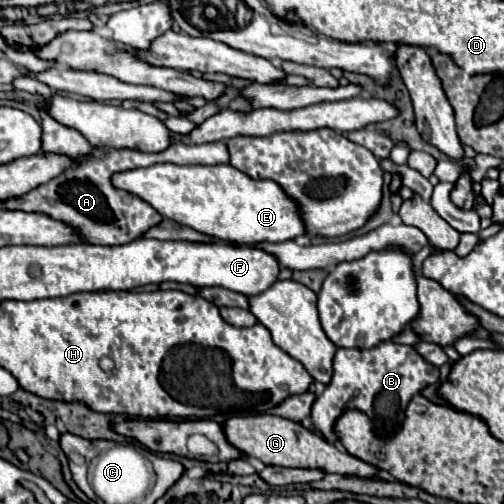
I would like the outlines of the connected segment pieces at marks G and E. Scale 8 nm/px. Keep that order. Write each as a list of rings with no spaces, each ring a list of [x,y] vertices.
[[[247,415],[247,417],[229,417],[223,423],[223,433],[227,441],[239,449],[245,457],[255,457],[265,465],[279,465],[279,467],[309,467],[309,469],[323,469],[327,473],[341,473],[341,475],[357,475],[357,477],[375,477],[377,469],[345,451],[341,447],[325,441],[323,437],[311,433],[303,425],[277,417],[277,415]]]
[[[157,163],[115,173],[111,181],[117,189],[129,191],[149,203],[165,219],[219,241],[237,245],[257,245],[263,241],[281,243],[305,233],[295,201],[289,199],[277,183],[269,179],[255,181],[227,163],[213,167]]]

